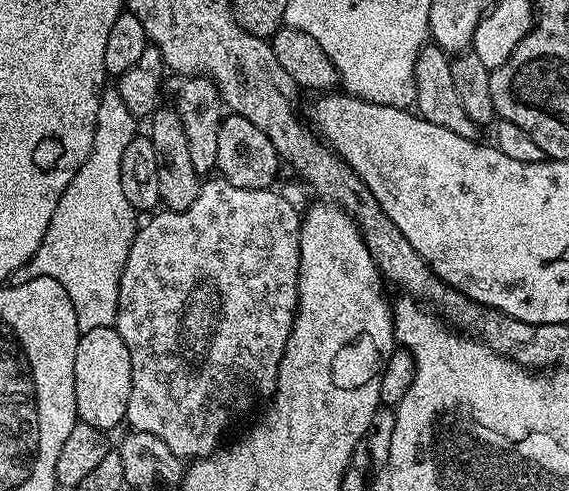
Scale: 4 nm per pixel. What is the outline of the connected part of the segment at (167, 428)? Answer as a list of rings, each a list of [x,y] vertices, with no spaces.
[[[222,179],[214,180],[204,180],[200,184],[197,199],[193,199],[193,207],[176,213],[156,212],[156,217],[144,229],[142,226],[136,232],[119,280],[119,302],[114,329],[125,341],[129,359],[132,360],[132,391],[129,396],[126,424],[134,432],[157,435],[157,439],[161,439],[165,447],[169,447],[169,451],[173,451],[173,455],[180,459],[198,459],[214,453],[220,444],[219,436],[226,431],[234,413],[243,413],[254,401],[266,402],[274,394],[281,359],[289,343],[295,312],[299,309],[300,210],[285,203],[282,192],[274,188],[242,189],[233,187],[233,183]]]

